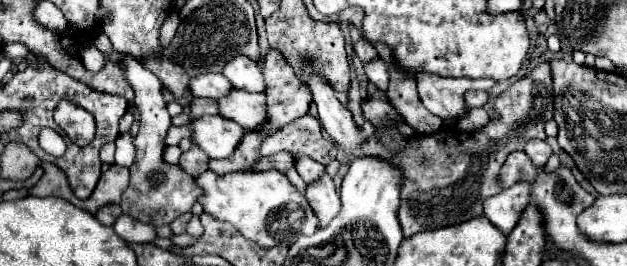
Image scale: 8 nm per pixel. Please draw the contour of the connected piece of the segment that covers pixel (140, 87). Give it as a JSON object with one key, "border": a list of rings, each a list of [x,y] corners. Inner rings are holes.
{"border":[[[127,56],[125,62],[127,62],[127,82],[131,84],[133,92],[135,92],[135,104],[139,108],[141,128],[139,128],[139,134],[135,138],[137,158],[135,158],[133,166],[129,168],[131,170],[131,184],[123,192],[121,208],[125,214],[133,216],[135,220],[159,228],[159,226],[171,224],[175,218],[179,218],[179,214],[189,212],[193,208],[195,200],[201,196],[201,188],[179,166],[167,164],[163,160],[165,136],[167,136],[167,130],[171,126],[171,116],[169,116],[169,112],[165,108],[165,100],[161,96],[161,90],[163,90],[161,82],[157,80],[155,74],[145,70],[139,64],[139,60]],[[157,174],[163,174],[163,180],[153,182],[151,176],[157,176]]]}

